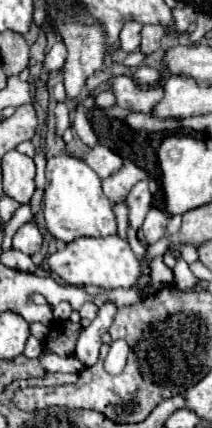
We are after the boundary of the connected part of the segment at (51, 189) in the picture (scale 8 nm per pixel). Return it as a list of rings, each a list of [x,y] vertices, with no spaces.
[[[68,153],[48,157],[46,161],[44,219],[48,231],[64,243],[70,243],[76,237],[108,237],[116,233],[116,217],[112,203],[102,191],[100,177],[82,159]]]

